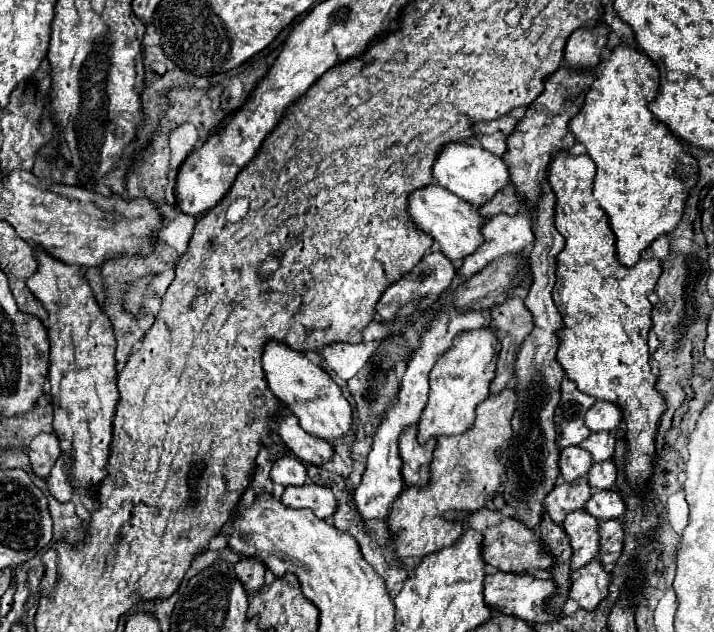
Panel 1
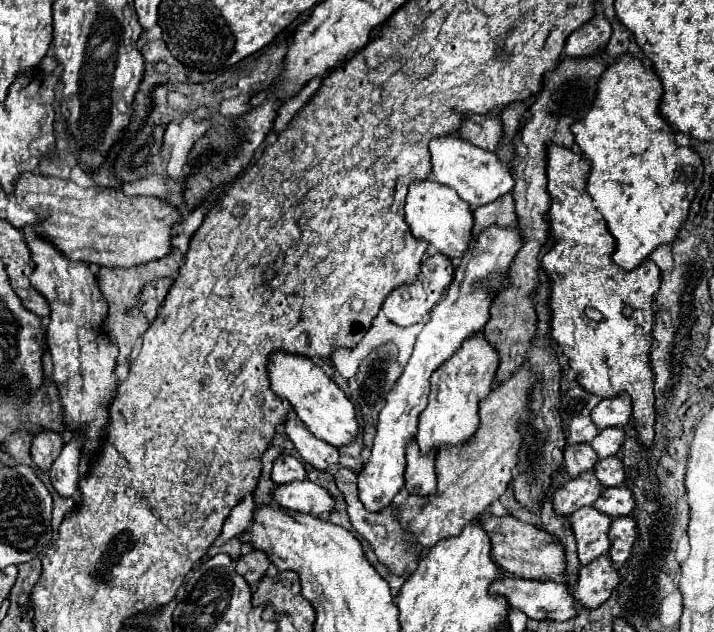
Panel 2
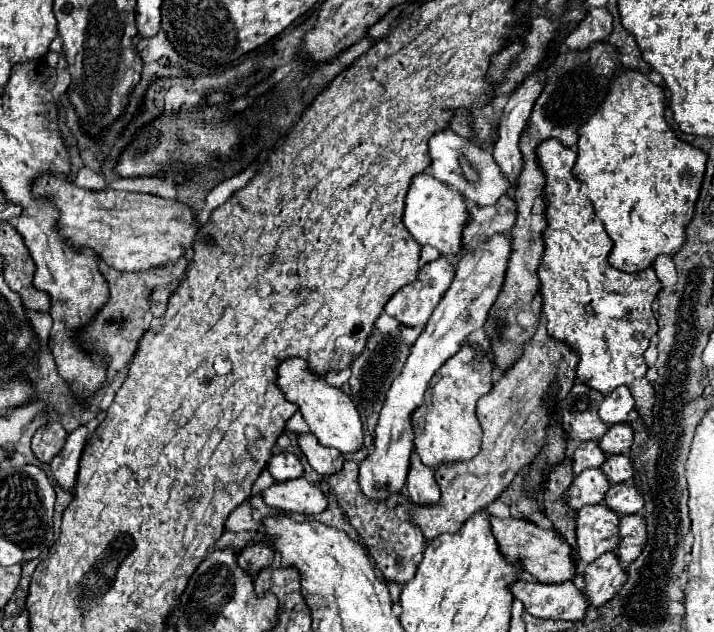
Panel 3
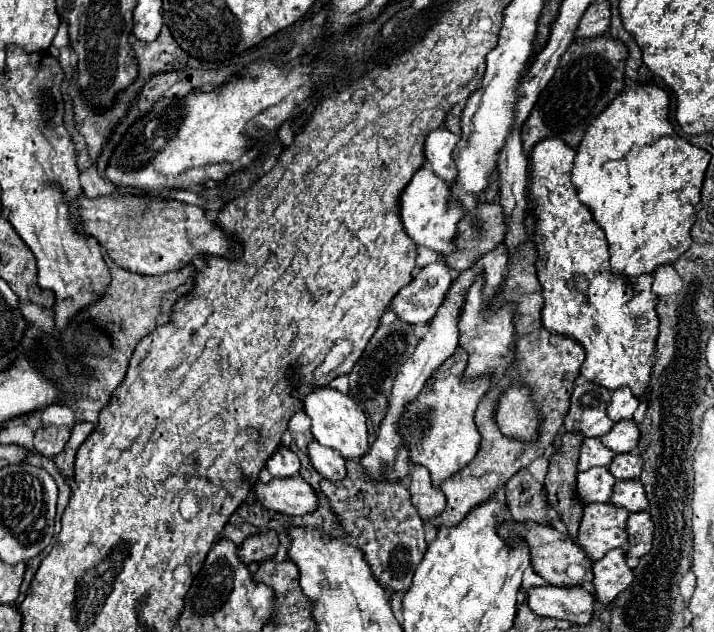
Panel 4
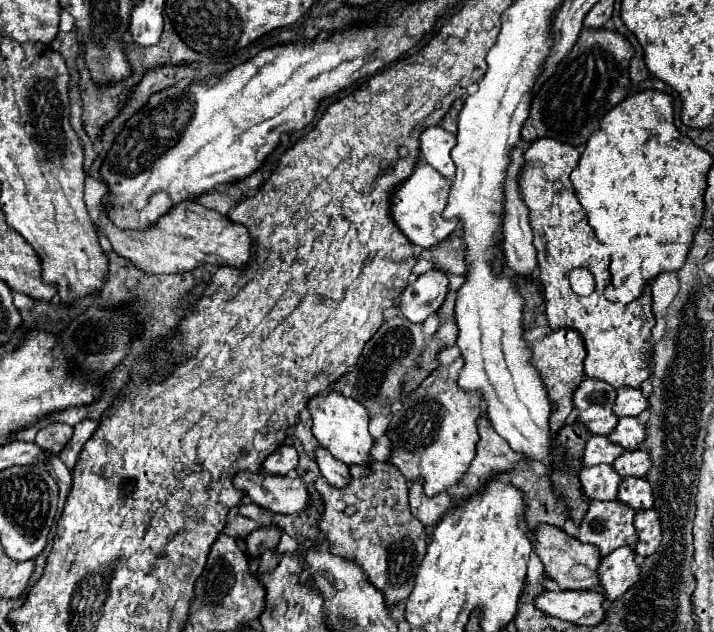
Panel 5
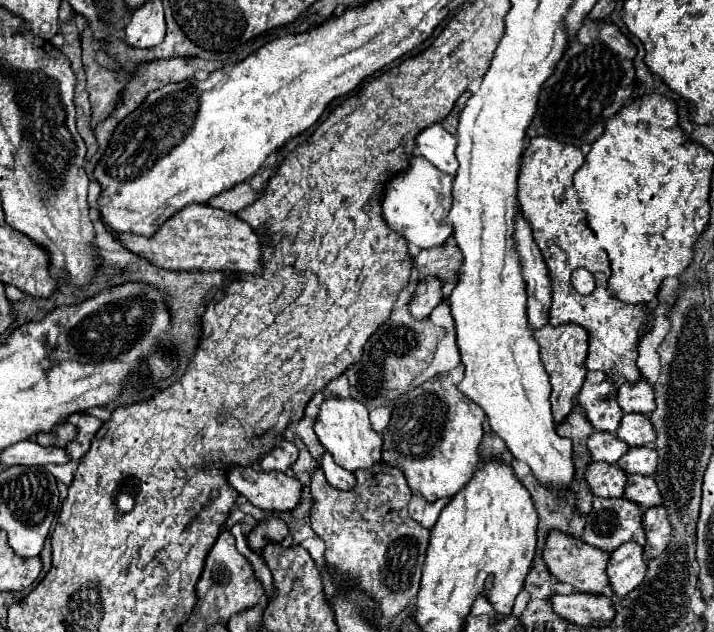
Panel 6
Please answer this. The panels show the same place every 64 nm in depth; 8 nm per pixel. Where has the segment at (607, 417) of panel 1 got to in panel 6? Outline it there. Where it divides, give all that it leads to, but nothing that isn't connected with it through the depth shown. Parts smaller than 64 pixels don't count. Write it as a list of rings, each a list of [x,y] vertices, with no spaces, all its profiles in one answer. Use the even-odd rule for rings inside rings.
[[[640,378],[638,382],[626,382],[618,388],[618,404],[620,408],[630,414],[630,412],[640,412],[640,414],[650,414],[654,412],[654,388],[646,378]]]

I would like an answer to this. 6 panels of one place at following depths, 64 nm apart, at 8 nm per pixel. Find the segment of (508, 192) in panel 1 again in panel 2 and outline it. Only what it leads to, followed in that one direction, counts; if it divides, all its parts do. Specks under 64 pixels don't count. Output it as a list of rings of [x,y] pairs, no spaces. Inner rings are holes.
[[[512,194],[500,196],[496,202],[480,206],[474,210],[474,228],[472,228],[472,238],[478,238],[480,232],[488,230],[490,226],[498,228],[510,228],[516,224],[516,214],[514,214],[514,200]]]

